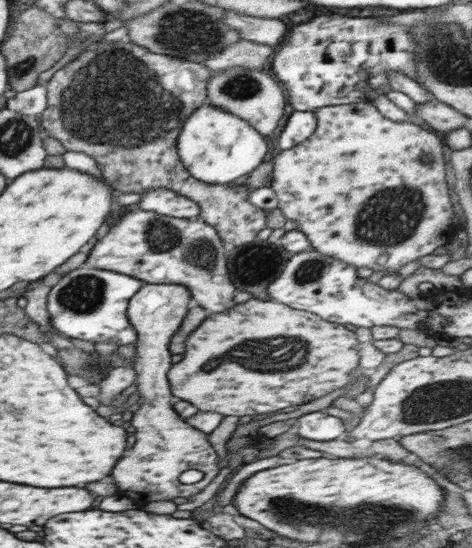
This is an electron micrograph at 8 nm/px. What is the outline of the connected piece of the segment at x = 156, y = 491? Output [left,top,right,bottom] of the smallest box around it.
[113,284,219,502]

